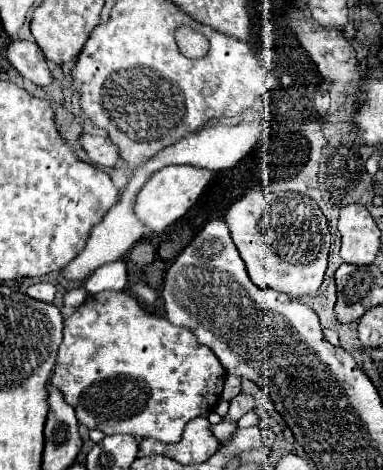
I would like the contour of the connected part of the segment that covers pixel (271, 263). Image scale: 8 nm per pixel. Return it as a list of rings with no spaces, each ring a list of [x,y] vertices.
[[[251,190],[225,210],[231,238],[247,266],[249,278],[291,298],[315,294],[323,282],[331,234],[317,202],[301,192]]]

